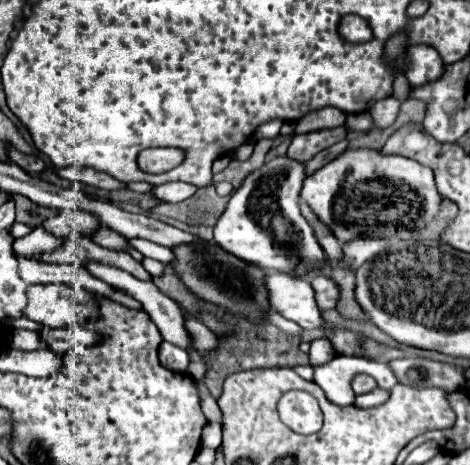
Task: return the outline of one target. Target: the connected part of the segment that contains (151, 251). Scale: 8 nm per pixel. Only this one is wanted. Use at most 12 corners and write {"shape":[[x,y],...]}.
{"shape":[[130,239],[130,246],[163,264],[173,262],[170,248],[148,240]]}

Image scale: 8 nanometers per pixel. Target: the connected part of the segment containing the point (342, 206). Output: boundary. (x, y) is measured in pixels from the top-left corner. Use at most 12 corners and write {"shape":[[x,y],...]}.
{"shape":[[346,150],[302,198],[340,242],[408,240],[442,204],[432,168]]}

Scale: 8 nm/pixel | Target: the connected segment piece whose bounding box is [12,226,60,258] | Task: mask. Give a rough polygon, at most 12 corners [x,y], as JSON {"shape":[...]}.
{"shape":[[44,232],[14,238],[12,248],[18,256],[30,258],[60,246],[60,238]]}

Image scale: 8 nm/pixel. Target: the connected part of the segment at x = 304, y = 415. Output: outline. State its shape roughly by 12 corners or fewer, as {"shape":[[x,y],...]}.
{"shape":[[292,390],[278,400],[280,420],[298,434],[322,428],[314,396]]}

